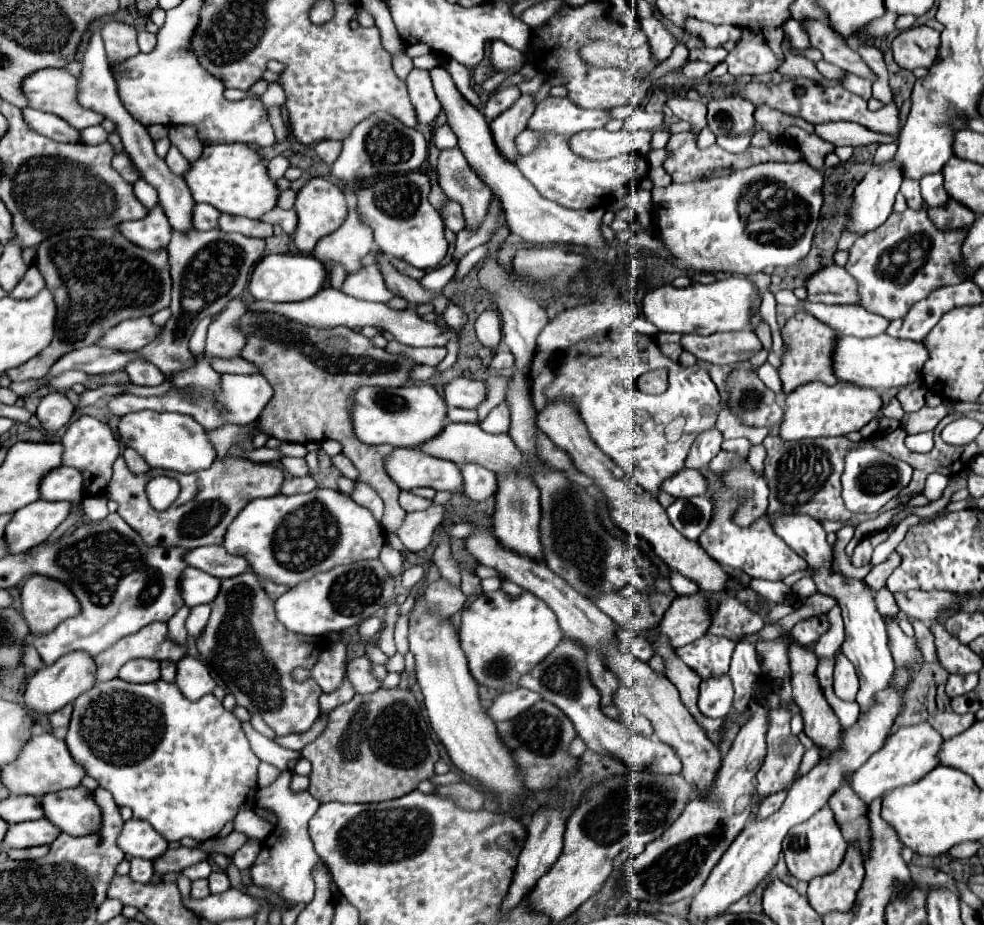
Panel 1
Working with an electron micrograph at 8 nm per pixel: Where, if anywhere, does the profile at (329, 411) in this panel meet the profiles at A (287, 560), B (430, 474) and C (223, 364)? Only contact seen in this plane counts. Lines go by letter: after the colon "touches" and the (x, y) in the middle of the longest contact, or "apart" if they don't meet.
A: touches (382, 528)
B: touches (385, 470)
C: touches (250, 362)

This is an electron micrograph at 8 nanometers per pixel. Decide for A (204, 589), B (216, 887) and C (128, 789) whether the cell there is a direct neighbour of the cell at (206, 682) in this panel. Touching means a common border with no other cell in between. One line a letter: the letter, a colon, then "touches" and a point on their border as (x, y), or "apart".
A: apart
B: apart
C: touches (187, 696)

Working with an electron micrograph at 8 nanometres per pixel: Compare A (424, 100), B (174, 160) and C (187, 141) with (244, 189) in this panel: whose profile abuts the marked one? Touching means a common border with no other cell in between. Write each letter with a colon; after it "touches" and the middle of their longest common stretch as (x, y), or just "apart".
A: apart
B: touches (187, 168)
C: touches (199, 156)

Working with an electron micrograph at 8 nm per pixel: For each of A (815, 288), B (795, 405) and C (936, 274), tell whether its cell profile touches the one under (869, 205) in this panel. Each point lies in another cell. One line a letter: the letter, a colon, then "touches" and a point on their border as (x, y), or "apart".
A: apart
B: apart
C: touches (877, 226)

